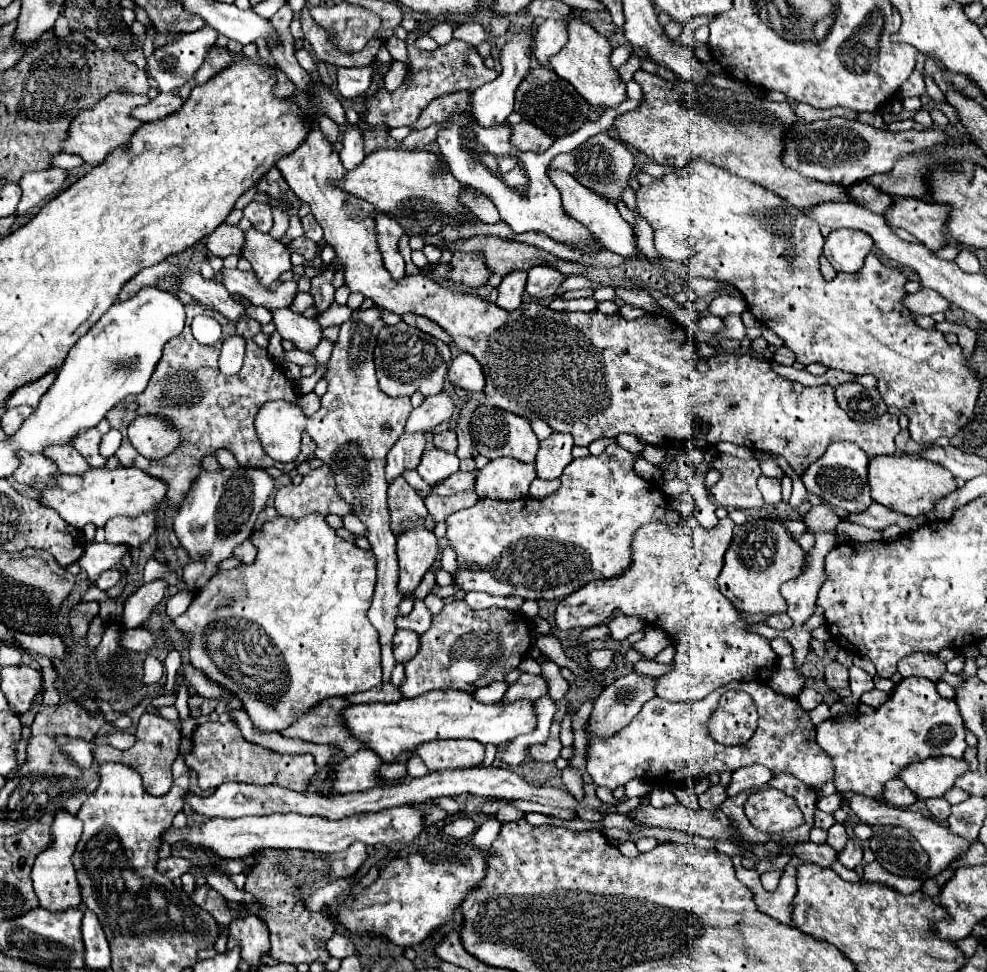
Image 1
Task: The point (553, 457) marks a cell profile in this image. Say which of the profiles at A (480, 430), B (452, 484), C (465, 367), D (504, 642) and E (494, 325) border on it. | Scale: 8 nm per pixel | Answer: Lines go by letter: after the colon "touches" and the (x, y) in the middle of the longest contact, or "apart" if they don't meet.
A: touches (537, 451)
B: apart
C: apart
D: apart
E: touches (565, 432)

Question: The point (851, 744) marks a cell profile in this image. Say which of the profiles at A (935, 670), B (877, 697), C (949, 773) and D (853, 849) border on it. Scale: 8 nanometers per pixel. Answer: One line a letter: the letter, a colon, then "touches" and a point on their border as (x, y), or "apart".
A: touches (921, 677)
B: touches (884, 702)
C: touches (929, 757)
D: apart

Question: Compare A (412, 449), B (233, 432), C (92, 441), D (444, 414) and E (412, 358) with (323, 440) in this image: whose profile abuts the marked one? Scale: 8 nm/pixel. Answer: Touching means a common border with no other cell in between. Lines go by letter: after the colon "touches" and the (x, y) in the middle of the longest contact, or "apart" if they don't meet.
A: touches (386, 456)
B: touches (312, 441)
C: apart
D: touches (406, 420)
E: touches (375, 371)

